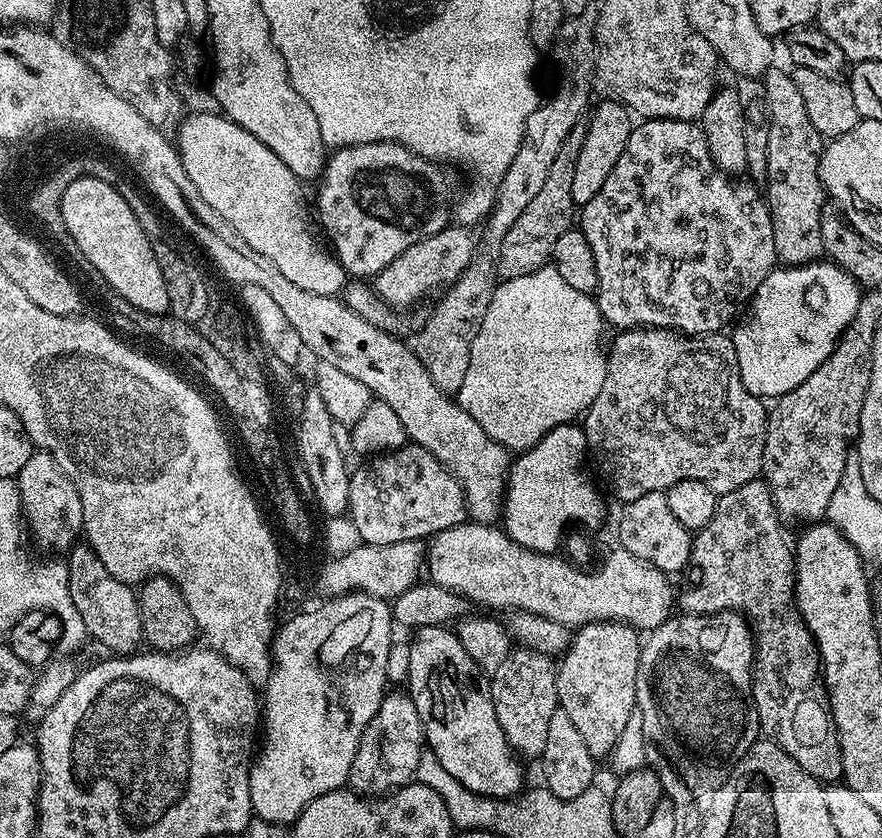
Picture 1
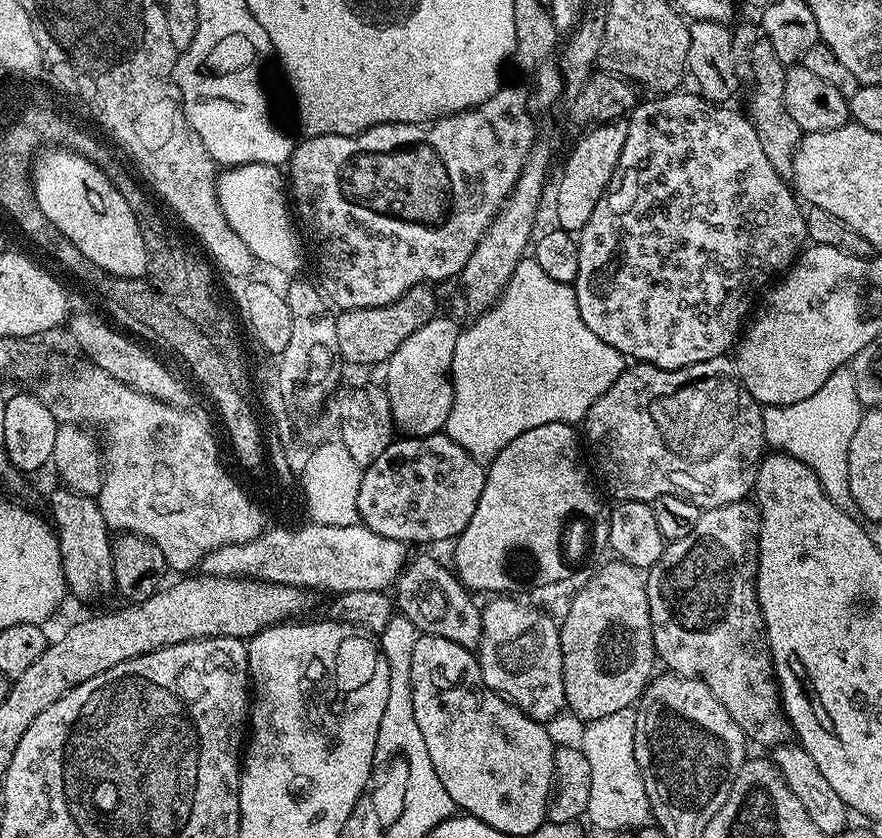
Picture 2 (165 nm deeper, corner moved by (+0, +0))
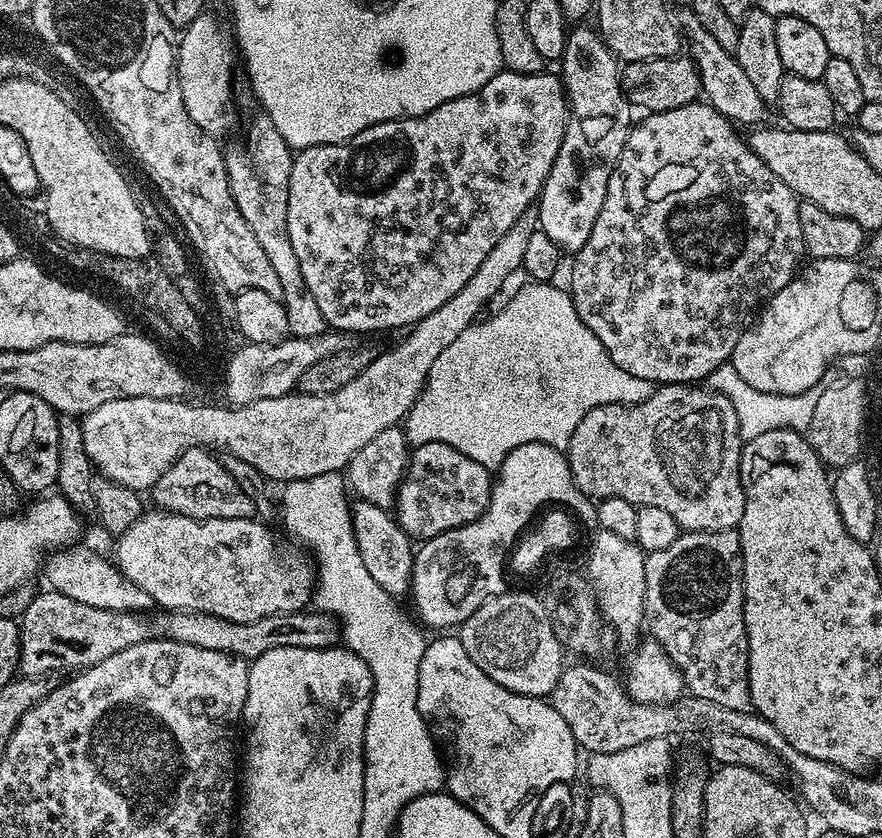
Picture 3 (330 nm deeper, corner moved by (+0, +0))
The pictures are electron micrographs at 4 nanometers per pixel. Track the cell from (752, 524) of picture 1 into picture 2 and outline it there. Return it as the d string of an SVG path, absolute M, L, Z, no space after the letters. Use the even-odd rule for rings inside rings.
M745 498L738 502L730 502L726 506L717 508L706 508L701 511L698 522L694 525L694 530L686 534L686 538L678 538L671 541L665 547L662 558L654 562L652 567L646 572L646 587L648 589L648 605L650 606L650 626L652 627L652 637L656 654L661 665L665 664L669 673L678 676L695 676L697 680L704 681L706 686L730 710L730 718L738 722L742 734L749 741L761 744L765 750L779 748L781 744L789 743L793 739L792 723L788 721L788 716L784 712L784 706L780 703L780 689L776 682L776 671L772 669L772 652L768 648L768 634L764 631L764 619L762 610L758 602L756 593L756 571L758 570L758 558L760 557L760 511L756 509L755 503L751 499Z

